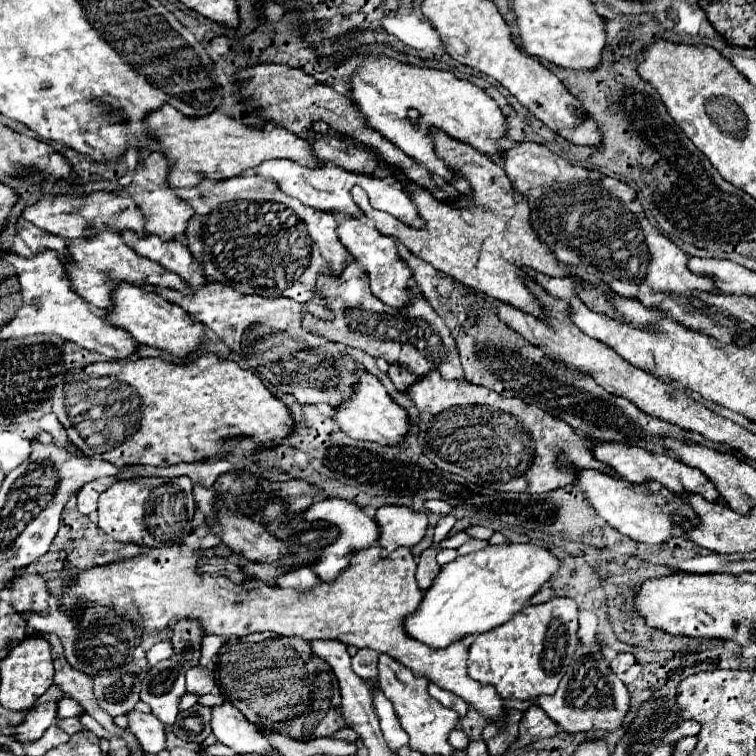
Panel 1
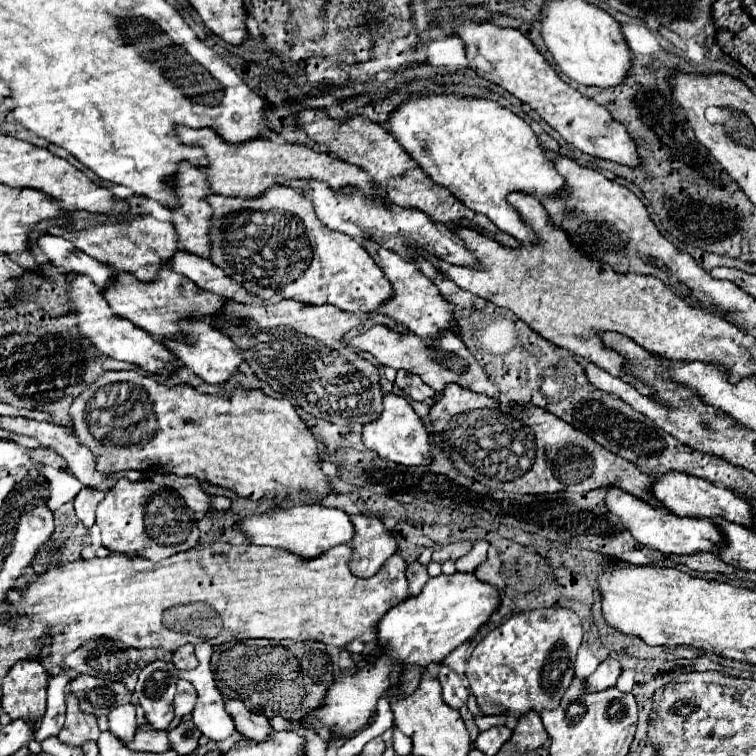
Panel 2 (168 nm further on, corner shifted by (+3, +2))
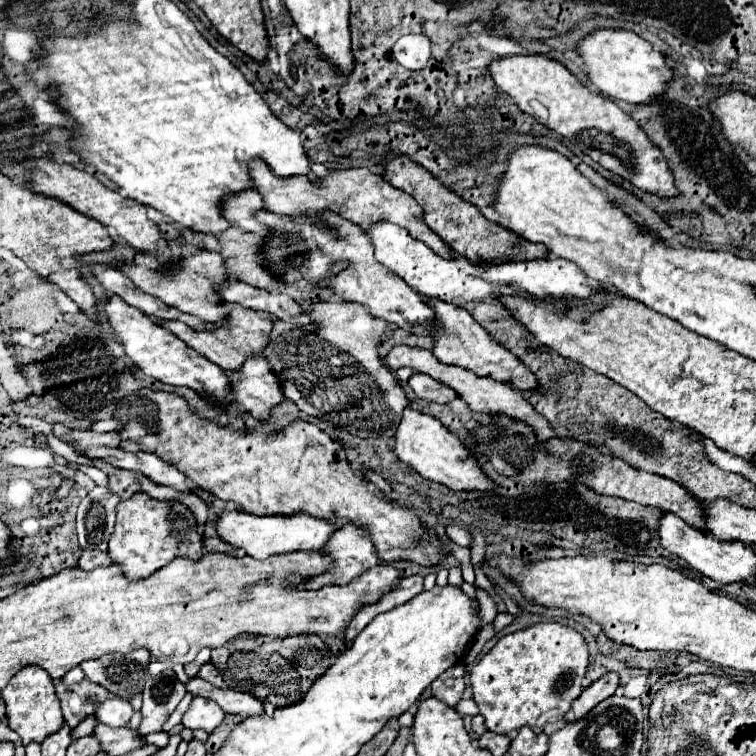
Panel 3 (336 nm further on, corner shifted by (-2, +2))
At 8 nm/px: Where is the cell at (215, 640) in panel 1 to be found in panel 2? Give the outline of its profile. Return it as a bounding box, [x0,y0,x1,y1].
[176,643,234,741]

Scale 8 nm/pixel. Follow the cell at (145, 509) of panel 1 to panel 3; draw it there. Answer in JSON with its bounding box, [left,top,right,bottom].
[109,493,203,579]

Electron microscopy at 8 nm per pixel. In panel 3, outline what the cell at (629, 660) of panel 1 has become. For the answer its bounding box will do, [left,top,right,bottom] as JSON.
[573,671,619,719]

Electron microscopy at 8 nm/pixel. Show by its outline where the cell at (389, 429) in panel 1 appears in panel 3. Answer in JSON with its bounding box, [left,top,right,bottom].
[393,407,491,491]

